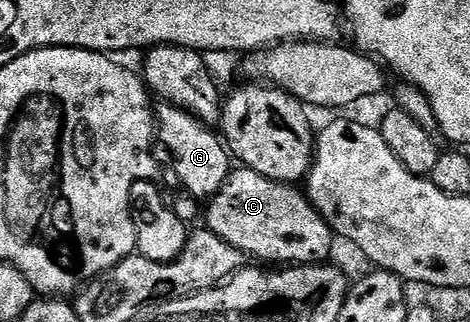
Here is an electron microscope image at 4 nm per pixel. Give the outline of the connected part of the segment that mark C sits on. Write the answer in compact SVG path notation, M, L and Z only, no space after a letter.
M240 166L228 173L226 182L218 190L218 194L207 201L206 227L222 242L230 242L238 250L242 250L245 257L257 256L260 260L273 260L276 266L299 266L302 264L323 264L332 252L334 233L328 223L320 216L320 211L312 205L299 187L283 184L277 180L266 178L254 170Z

